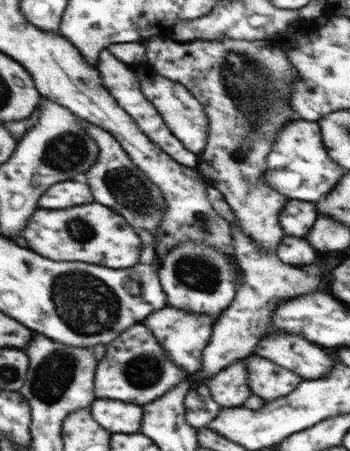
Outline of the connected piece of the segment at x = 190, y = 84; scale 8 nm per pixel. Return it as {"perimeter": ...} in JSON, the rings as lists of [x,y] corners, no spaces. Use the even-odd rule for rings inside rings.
{"perimeter":[[[162,39],[146,41],[146,63],[162,77],[178,81],[204,106],[208,116],[208,137],[204,151],[199,154],[197,171],[207,186],[214,187],[230,205],[234,226],[240,228],[263,251],[275,251],[285,235],[280,226],[280,213],[289,200],[265,182],[266,157],[272,151],[277,133],[286,123],[300,120],[290,107],[288,83],[299,78],[299,72],[288,61],[286,54],[268,40],[246,41],[238,39],[213,39],[194,43],[174,43]]]}

